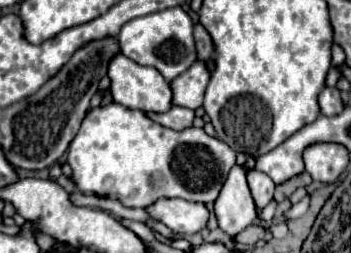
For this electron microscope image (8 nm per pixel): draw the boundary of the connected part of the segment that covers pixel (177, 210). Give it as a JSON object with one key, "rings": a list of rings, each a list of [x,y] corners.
{"rings":[[[159,198],[145,208],[149,216],[163,222],[167,228],[179,236],[189,236],[199,232],[209,218],[209,212],[199,202],[189,202],[183,198]]]}

